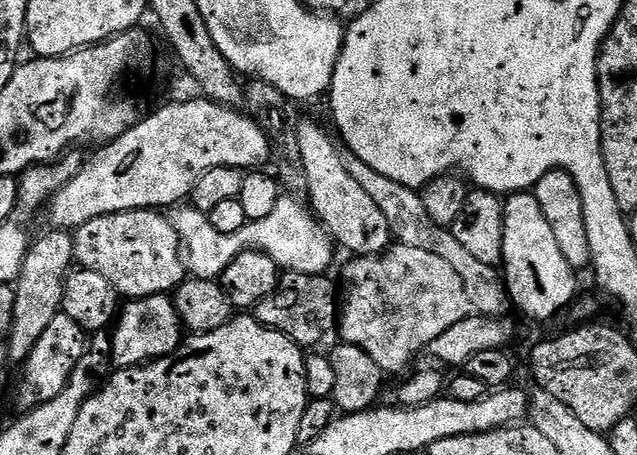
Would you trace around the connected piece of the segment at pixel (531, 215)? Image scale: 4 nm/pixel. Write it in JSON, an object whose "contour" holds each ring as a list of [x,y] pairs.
{"contour":[[[525,191],[511,194],[504,201],[504,226],[502,227],[502,272],[504,284],[508,287],[508,300],[516,305],[532,321],[552,321],[572,300],[576,297],[577,270],[566,263],[562,256],[562,250],[558,248],[558,242],[554,240],[554,231],[550,228],[542,207],[538,204],[535,192]]]}

